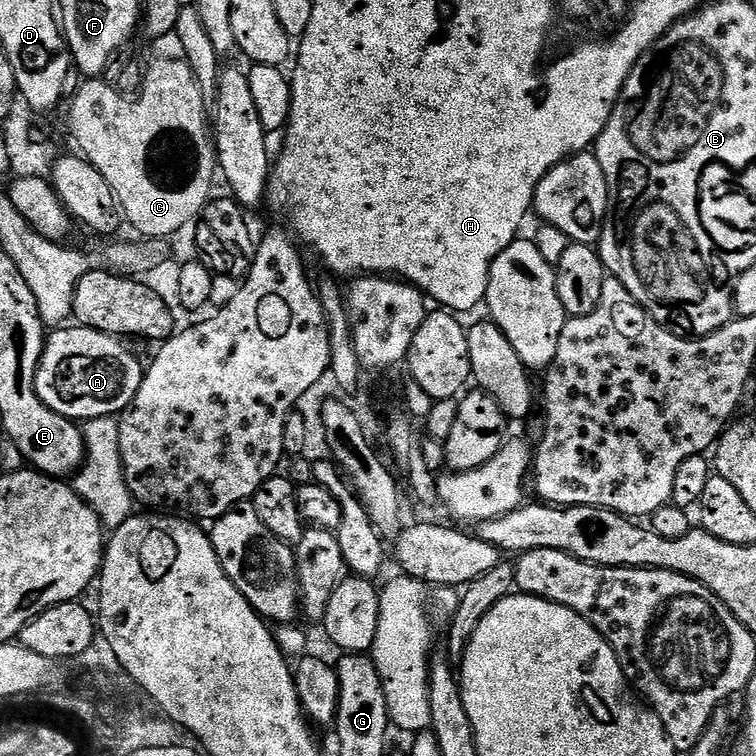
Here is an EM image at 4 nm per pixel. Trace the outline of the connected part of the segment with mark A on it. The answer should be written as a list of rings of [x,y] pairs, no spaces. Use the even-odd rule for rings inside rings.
[[[60,326],[44,341],[44,353],[36,371],[36,393],[50,410],[77,422],[103,416],[119,417],[133,407],[144,381],[145,365],[119,336],[87,327]]]

